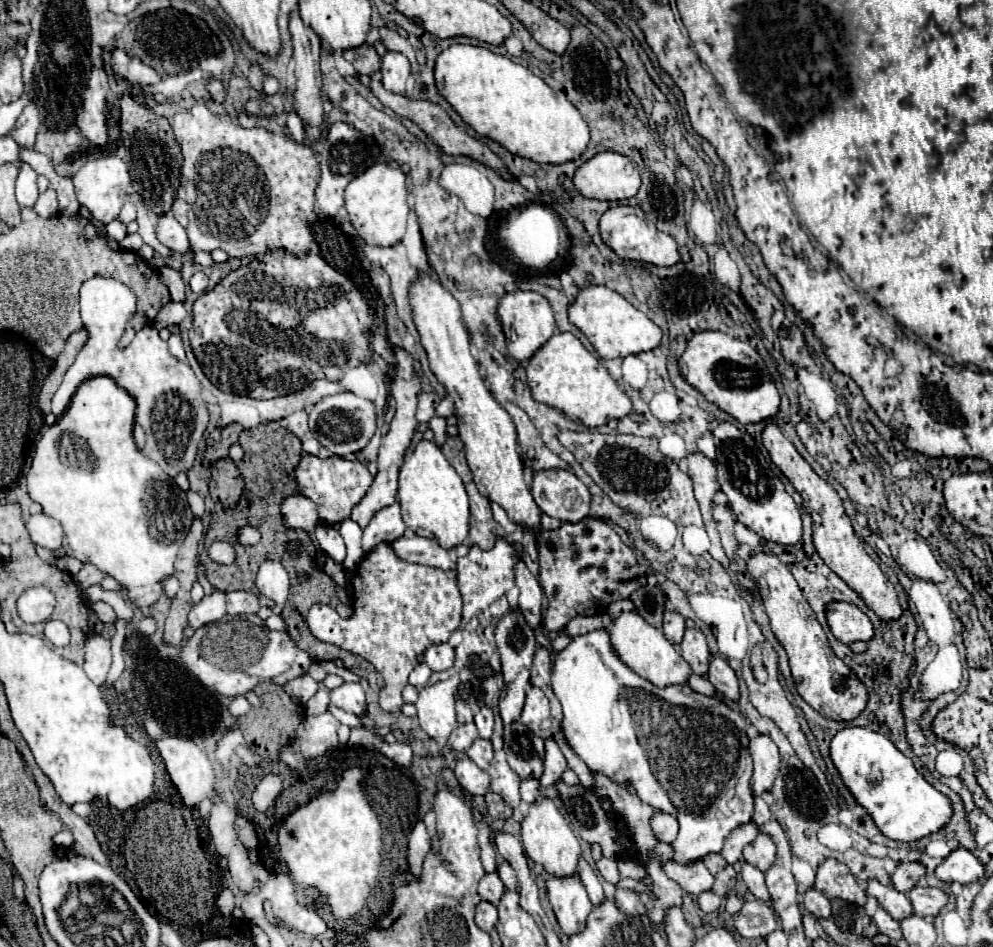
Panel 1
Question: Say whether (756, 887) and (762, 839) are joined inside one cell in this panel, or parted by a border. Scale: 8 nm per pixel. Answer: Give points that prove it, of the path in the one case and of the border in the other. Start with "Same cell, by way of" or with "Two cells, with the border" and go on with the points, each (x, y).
Two cells, with the border (742, 858), (745, 859), (749, 864), (752, 864), (753, 866), (759, 868), (759, 870), (761, 870), (761, 872), (764, 873)

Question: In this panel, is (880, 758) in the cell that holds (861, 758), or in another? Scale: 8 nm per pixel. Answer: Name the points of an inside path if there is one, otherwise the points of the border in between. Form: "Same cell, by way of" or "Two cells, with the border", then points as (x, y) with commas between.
Same cell, by way of (870, 754)

